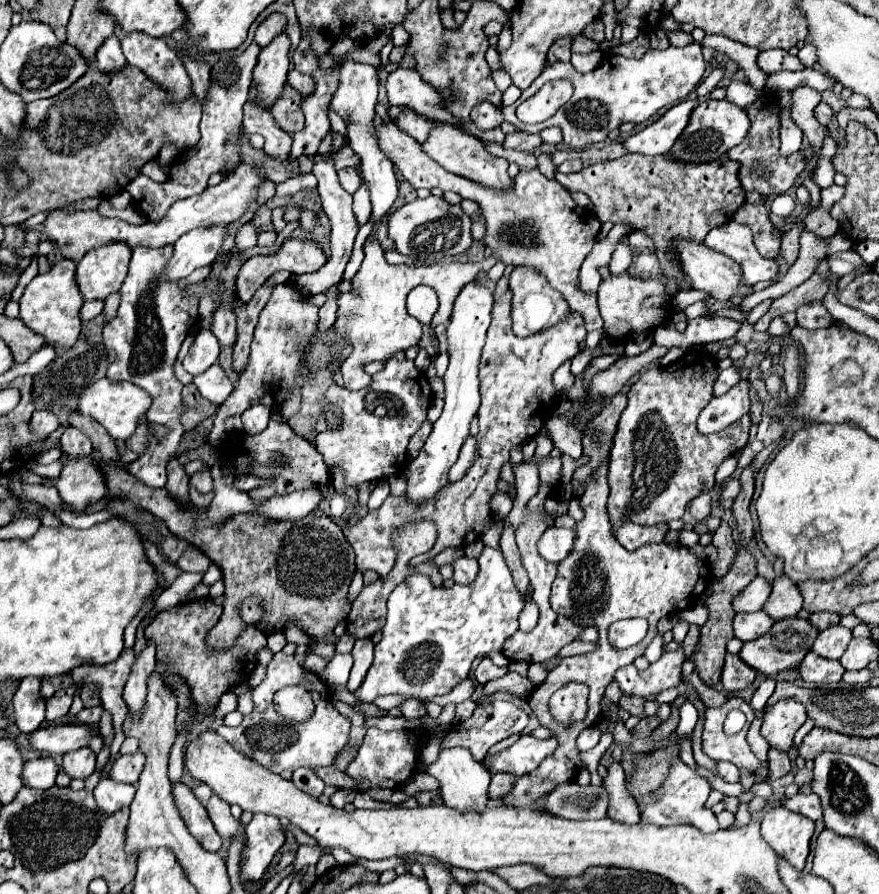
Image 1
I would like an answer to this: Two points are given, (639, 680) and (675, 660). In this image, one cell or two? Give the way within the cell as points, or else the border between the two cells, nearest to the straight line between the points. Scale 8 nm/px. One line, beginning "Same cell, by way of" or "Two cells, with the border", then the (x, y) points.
Same cell, by way of (644, 689)

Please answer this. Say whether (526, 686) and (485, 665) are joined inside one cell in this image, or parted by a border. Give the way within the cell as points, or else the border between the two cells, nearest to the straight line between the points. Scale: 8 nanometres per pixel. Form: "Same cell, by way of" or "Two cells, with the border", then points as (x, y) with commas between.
Two cells, with the border (484, 686), (488, 681), (506, 675), (506, 673), (508, 673), (509, 670)

